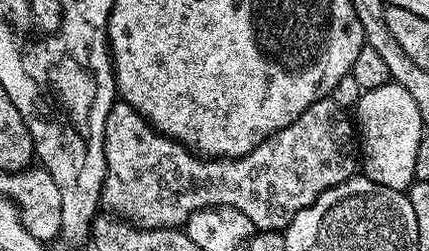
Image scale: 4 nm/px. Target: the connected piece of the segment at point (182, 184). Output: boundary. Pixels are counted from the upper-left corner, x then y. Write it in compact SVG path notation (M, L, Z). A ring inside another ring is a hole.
M332 98L318 100L292 126L272 133L256 150L233 158L203 158L185 144L168 138L130 104L115 102L104 130L106 177L102 186L101 207L139 228L181 229L192 214L205 208L235 208L264 232L282 232L300 210L312 206L320 194L340 186L356 172L356 128L347 109L336 106Z

